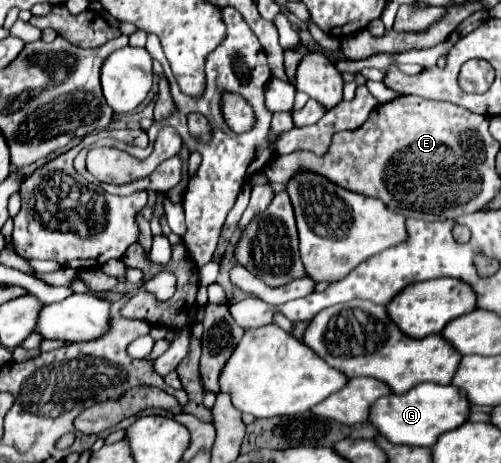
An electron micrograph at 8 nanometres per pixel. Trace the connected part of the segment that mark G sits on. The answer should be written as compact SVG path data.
M425 382L425 384L419 384L417 388L413 388L409 394L391 394L391 396L383 396L381 400L377 400L375 408L371 408L369 420L371 420L371 424L377 426L377 430L383 436L389 436L389 440L393 440L393 444L433 446L441 434L465 424L469 420L469 414L471 414L471 404L469 404L469 398L465 396L465 392L461 392L461 388Z

